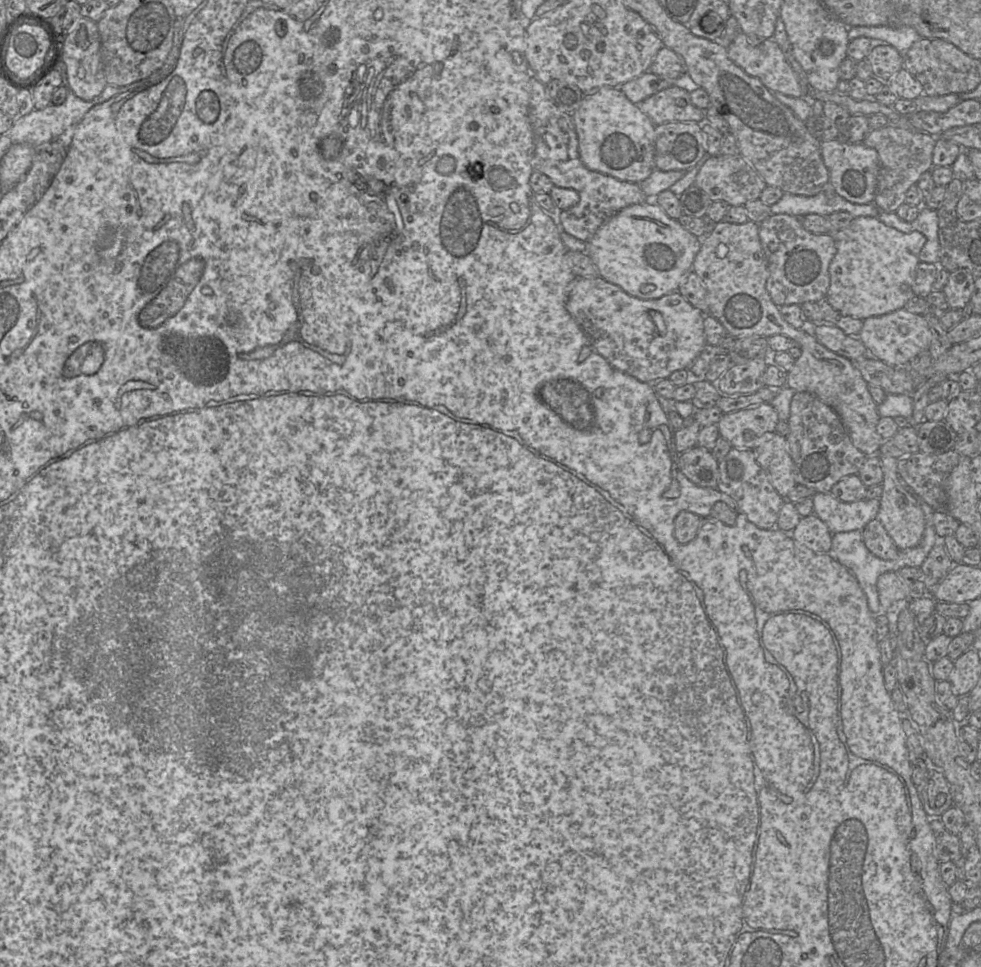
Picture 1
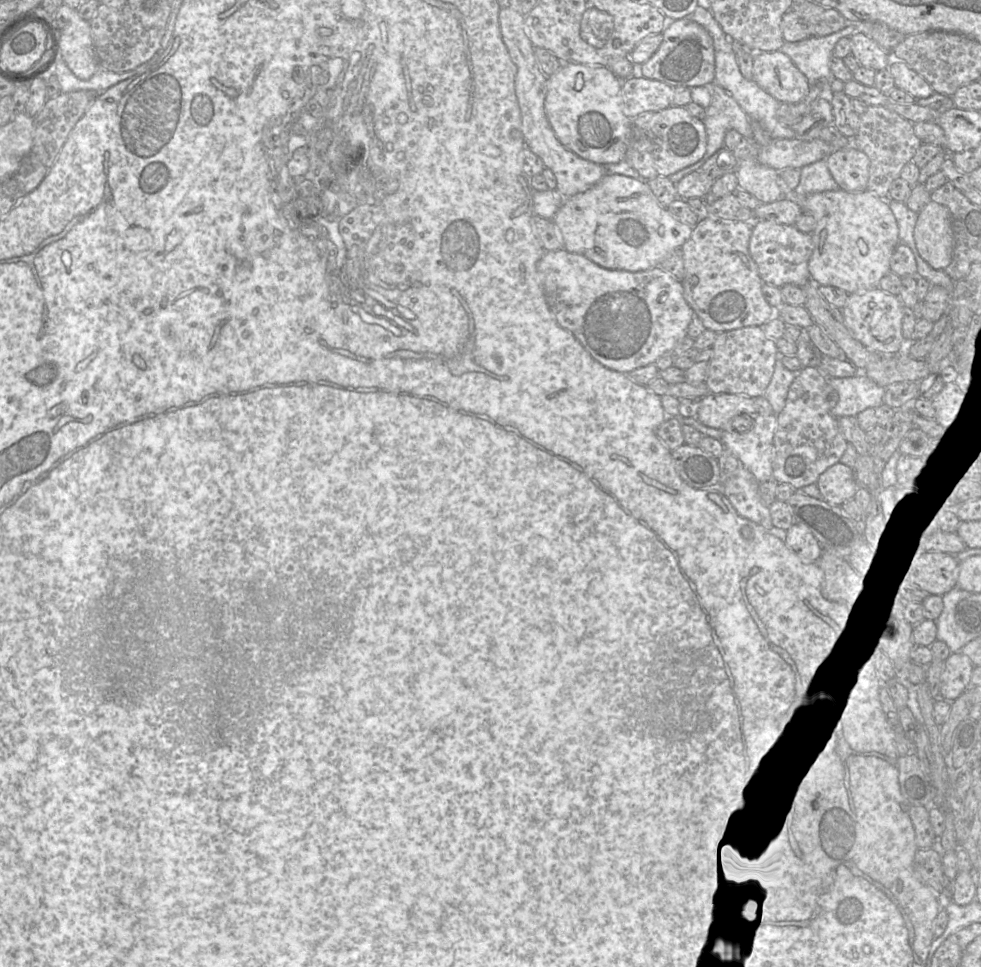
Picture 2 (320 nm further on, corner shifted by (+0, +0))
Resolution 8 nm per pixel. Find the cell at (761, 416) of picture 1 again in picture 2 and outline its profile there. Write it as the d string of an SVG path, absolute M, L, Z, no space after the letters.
M709 393L701 398L696 417L707 427L732 432L734 417L756 413L755 399L748 396Z

